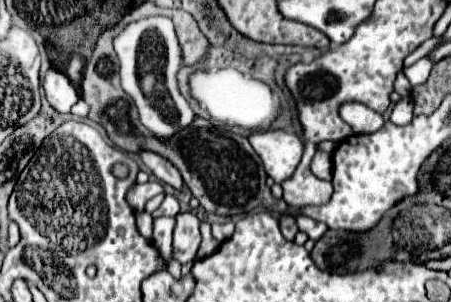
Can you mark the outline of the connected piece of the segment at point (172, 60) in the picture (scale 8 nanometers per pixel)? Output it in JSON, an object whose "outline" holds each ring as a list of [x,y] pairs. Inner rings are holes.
{"outline":[[[147,17],[127,25],[123,33],[115,37],[115,51],[121,61],[121,85],[137,103],[141,123],[155,137],[171,137],[195,119],[193,109],[179,91],[177,73],[183,65],[183,57],[169,17]]]}

